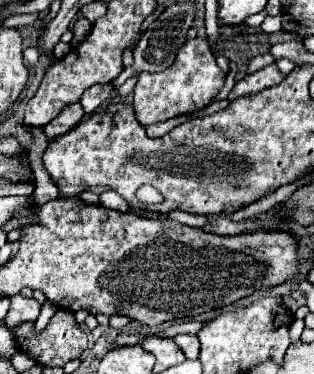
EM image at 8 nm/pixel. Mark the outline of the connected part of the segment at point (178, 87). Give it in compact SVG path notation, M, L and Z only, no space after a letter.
M199 37L189 39L181 47L175 63L169 69L161 73L139 73L139 81L135 85L135 101L133 101L137 121L143 127L147 127L151 123L167 121L171 117L203 109L219 93L223 83L225 83L225 73L217 67L215 55L211 53L207 41Z

